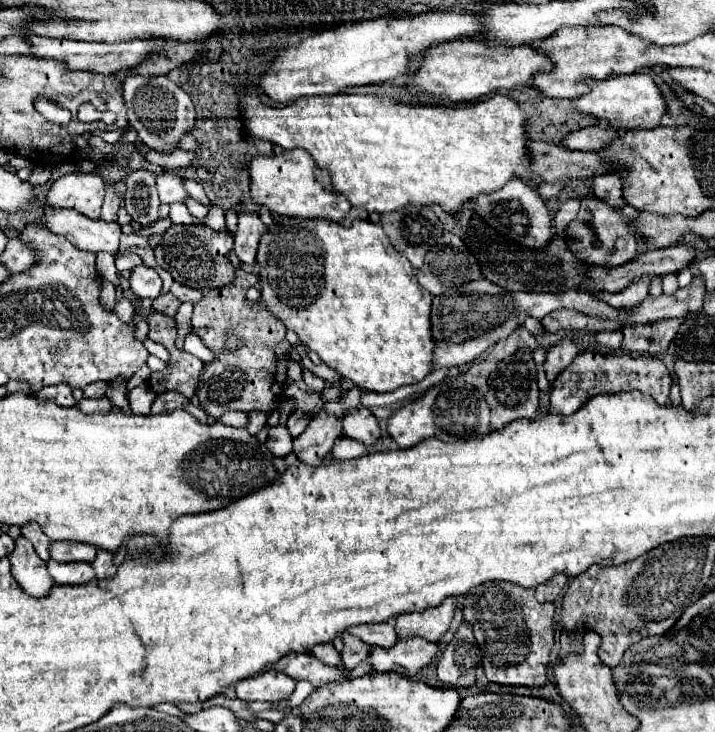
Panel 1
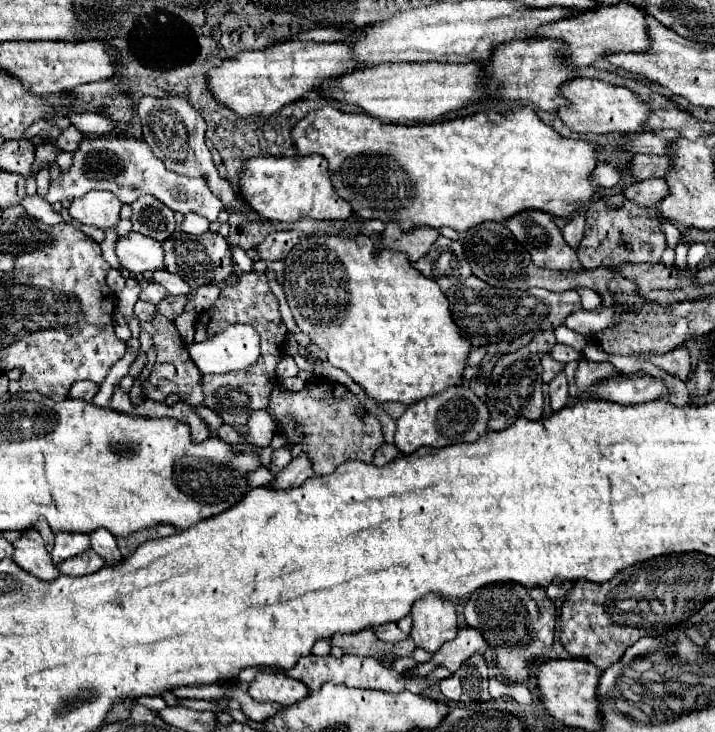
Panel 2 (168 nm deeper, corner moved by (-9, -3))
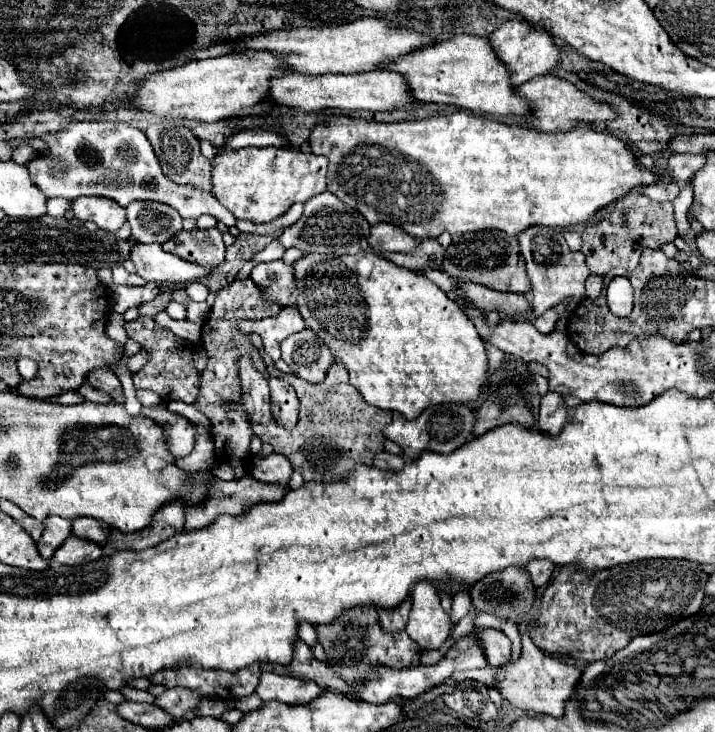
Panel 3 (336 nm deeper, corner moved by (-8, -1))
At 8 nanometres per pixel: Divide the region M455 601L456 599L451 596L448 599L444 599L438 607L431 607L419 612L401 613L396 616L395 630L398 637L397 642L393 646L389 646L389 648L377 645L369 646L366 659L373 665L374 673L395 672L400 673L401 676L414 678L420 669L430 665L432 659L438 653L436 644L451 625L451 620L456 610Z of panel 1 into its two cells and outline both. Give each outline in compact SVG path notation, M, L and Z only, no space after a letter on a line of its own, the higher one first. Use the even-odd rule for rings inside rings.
M451 596L444 599L438 607L399 614L396 616L395 625L397 637L421 637L437 644L451 625L456 610L455 601L456 599Z
M421 637L398 638L389 648L369 646L366 659L373 665L374 673L395 672L414 678L420 669L431 664L437 649L435 643Z

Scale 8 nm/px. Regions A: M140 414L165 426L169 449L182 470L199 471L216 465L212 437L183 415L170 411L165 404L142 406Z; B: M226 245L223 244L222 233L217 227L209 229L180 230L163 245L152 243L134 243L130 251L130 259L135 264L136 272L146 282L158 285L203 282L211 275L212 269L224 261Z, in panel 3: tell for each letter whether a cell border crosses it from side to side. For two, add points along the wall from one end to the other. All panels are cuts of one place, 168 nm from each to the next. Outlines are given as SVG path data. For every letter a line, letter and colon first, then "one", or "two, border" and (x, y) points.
A: two, border (198, 428), (192, 451), (176, 459)
B: two, border (162, 245), (169, 253), (211, 269)

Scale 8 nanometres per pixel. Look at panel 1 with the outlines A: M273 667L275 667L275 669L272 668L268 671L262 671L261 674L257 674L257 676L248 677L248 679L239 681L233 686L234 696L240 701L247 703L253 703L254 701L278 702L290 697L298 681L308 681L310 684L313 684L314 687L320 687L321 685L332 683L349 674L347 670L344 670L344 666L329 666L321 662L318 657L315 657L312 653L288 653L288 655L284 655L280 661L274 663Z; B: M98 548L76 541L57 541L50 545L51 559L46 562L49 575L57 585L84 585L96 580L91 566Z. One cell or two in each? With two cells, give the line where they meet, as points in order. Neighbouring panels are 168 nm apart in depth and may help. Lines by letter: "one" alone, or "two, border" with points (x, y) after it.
A: two, border (275, 670), (284, 672), (296, 681)
B: two, border (51, 559), (53, 558), (60, 562), (84, 561), (90, 564)

